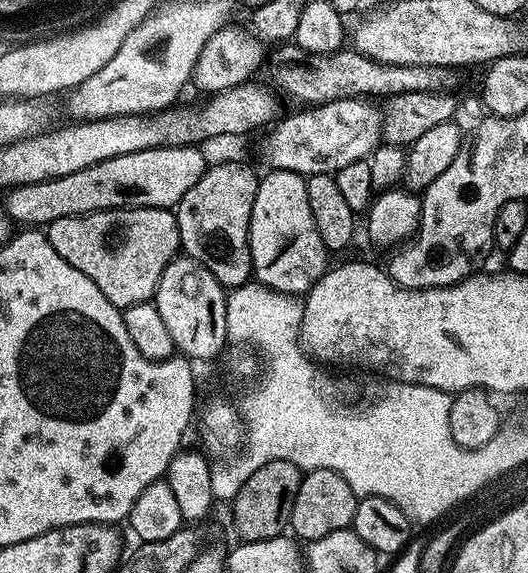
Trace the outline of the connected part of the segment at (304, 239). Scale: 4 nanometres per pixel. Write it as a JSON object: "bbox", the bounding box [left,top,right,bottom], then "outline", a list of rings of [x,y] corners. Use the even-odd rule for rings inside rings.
{"bbox":[250,170,328,295],"outline":[[[270,170],[259,177],[250,217],[250,255],[254,265],[253,277],[285,294],[303,295],[326,272],[328,251],[320,240],[320,232],[316,232],[316,220],[312,220],[312,207],[308,204],[308,188],[303,175],[287,170]]]}

